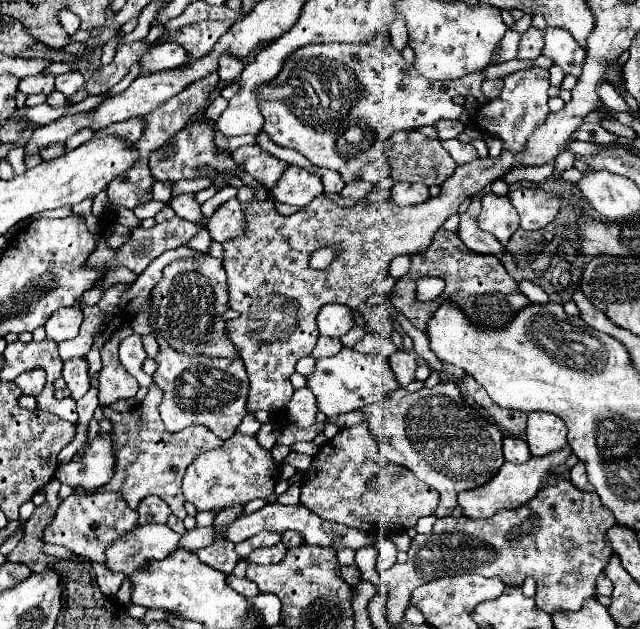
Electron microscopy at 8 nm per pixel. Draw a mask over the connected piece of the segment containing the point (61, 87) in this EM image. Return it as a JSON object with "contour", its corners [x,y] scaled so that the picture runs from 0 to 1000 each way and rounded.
{"contour":[[[123,113],[102,116],[102,119],[89,119],[86,122],[86,141],[95,145],[95,148],[102,148],[105,154],[114,151],[130,132],[133,132],[133,124]]]}

